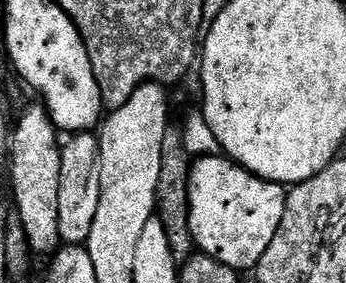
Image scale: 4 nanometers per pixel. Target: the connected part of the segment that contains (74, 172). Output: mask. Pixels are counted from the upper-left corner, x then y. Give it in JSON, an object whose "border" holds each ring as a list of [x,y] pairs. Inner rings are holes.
{"border":[[[85,132],[71,135],[63,143],[60,151],[62,160],[62,176],[58,184],[58,232],[61,243],[69,246],[84,246],[90,236],[90,228],[94,224],[94,216],[98,213],[98,200],[102,196],[102,180],[100,179],[100,139],[95,133]]]}

